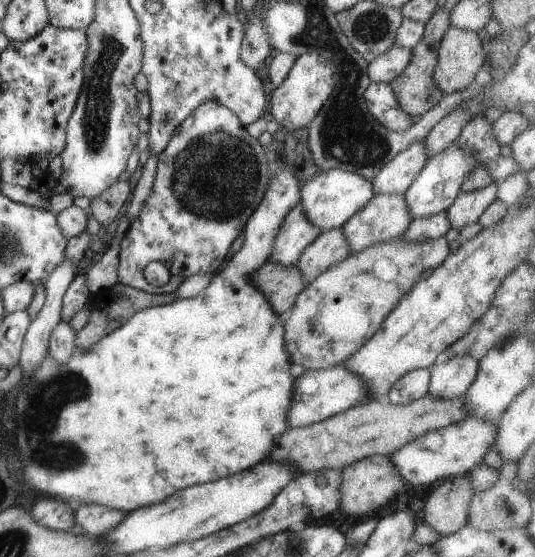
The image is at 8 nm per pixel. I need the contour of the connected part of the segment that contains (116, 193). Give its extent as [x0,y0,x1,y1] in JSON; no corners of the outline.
[90,180,131,226]

